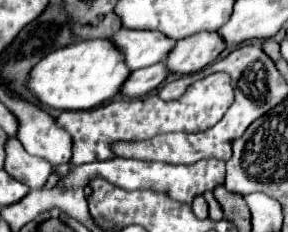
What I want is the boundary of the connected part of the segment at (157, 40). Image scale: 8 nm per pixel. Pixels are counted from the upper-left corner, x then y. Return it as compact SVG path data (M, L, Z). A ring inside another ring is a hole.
M119 29L119 33L111 37L111 43L119 49L119 53L123 53L123 61L127 61L131 71L163 61L163 57L175 45L175 41L161 33L133 29Z

